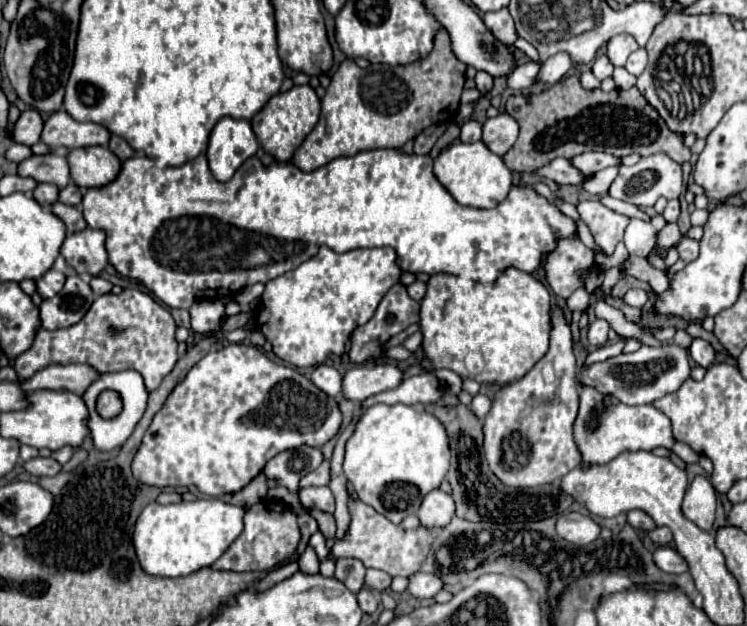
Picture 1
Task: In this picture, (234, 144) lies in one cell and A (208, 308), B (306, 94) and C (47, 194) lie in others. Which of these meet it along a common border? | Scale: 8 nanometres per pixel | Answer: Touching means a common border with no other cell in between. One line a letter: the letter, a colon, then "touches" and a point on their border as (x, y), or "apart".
A: apart
B: touches (254, 135)
C: apart

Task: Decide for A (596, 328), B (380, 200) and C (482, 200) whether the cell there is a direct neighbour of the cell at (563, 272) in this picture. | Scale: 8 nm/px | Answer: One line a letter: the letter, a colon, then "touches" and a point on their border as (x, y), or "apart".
A: apart
B: touches (556, 247)
C: apart

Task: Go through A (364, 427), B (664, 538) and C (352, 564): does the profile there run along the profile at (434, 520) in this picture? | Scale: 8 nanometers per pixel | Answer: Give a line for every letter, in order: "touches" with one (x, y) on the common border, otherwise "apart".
A: touches (424, 498)
B: apart
C: apart

